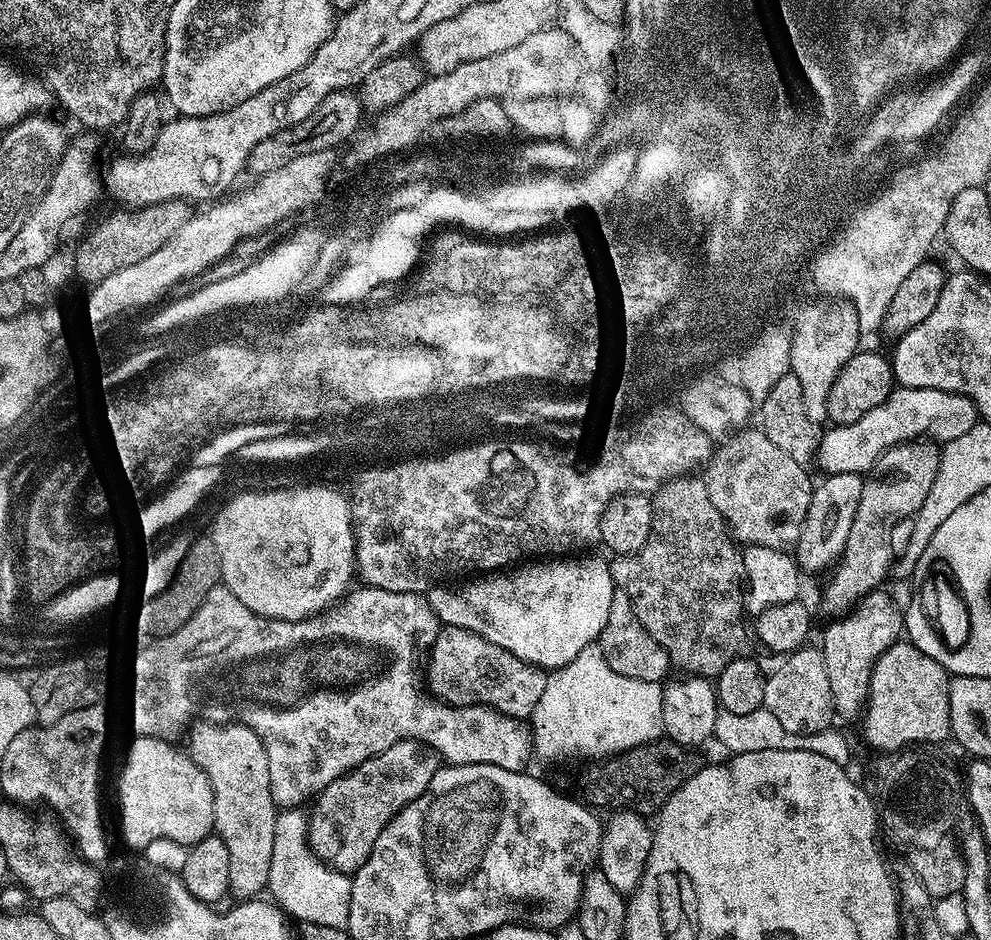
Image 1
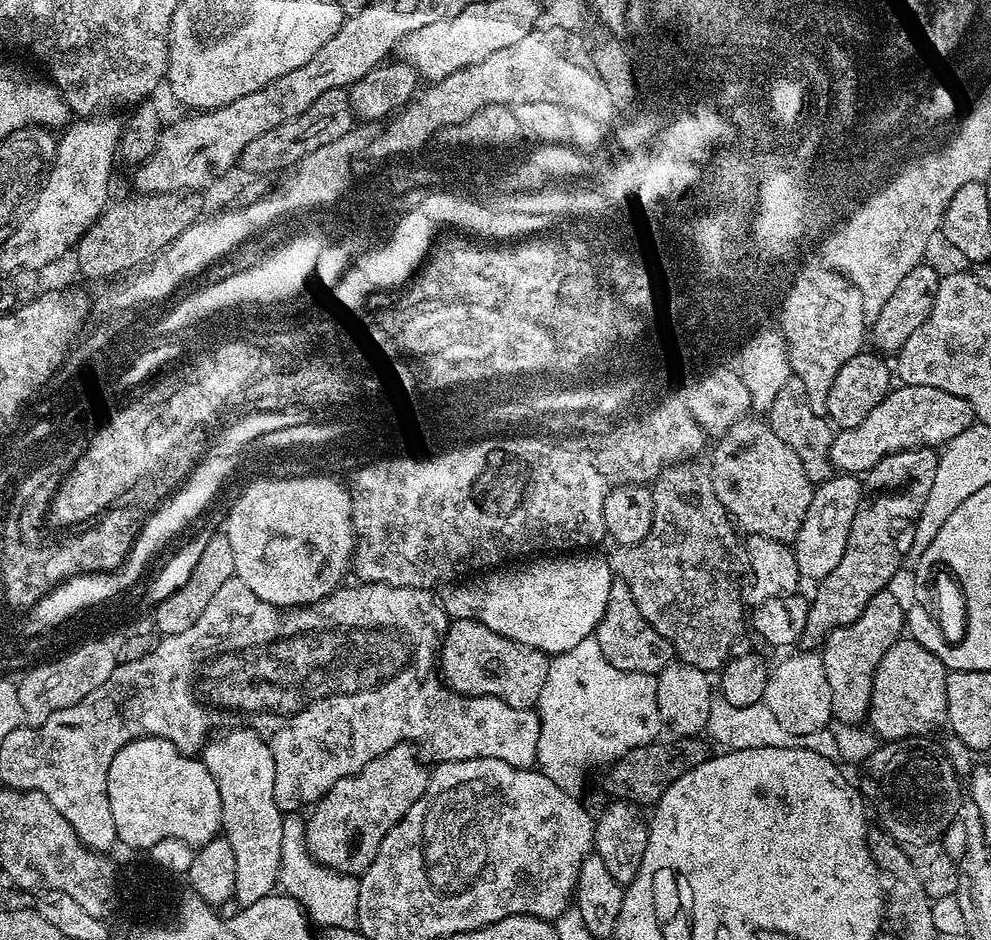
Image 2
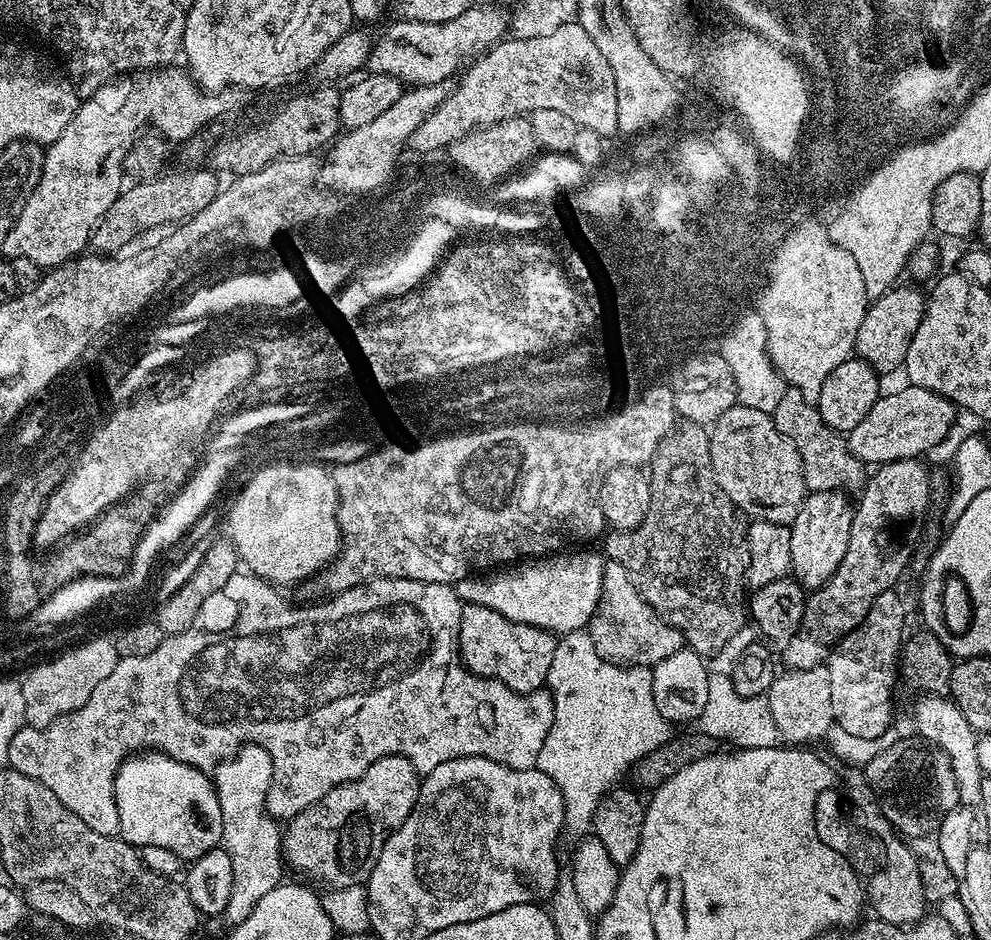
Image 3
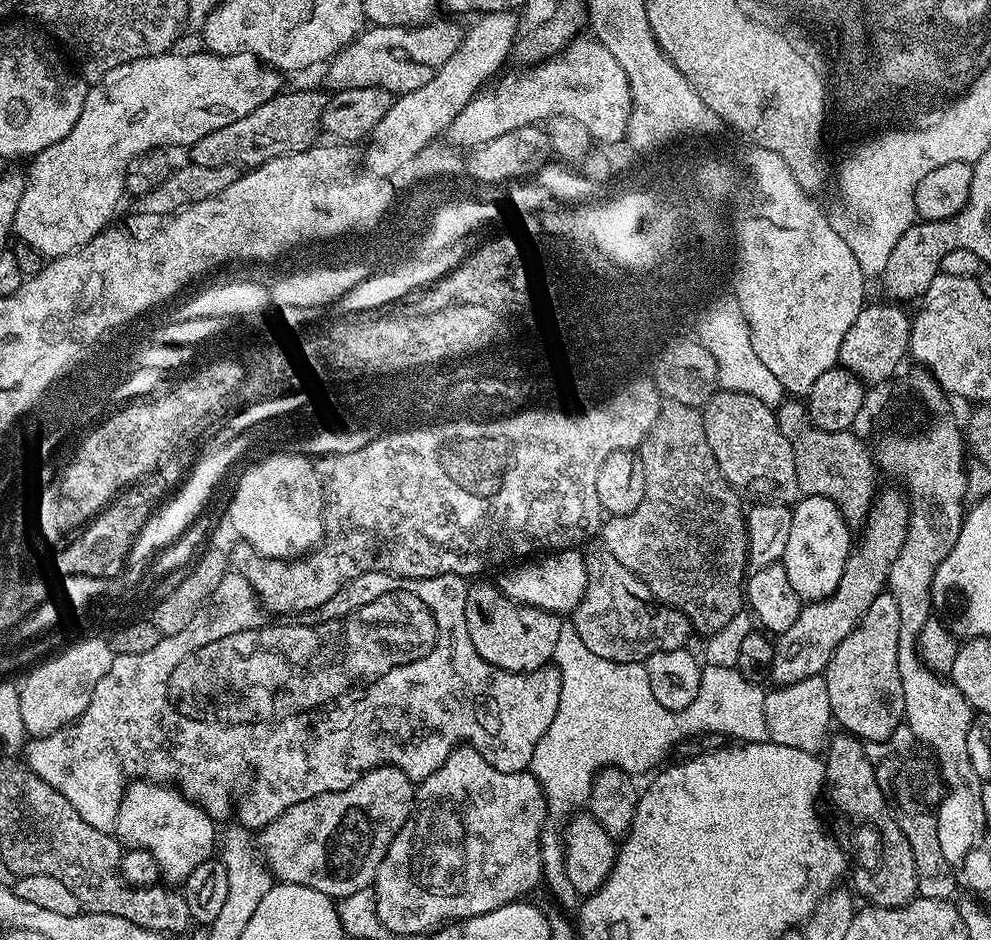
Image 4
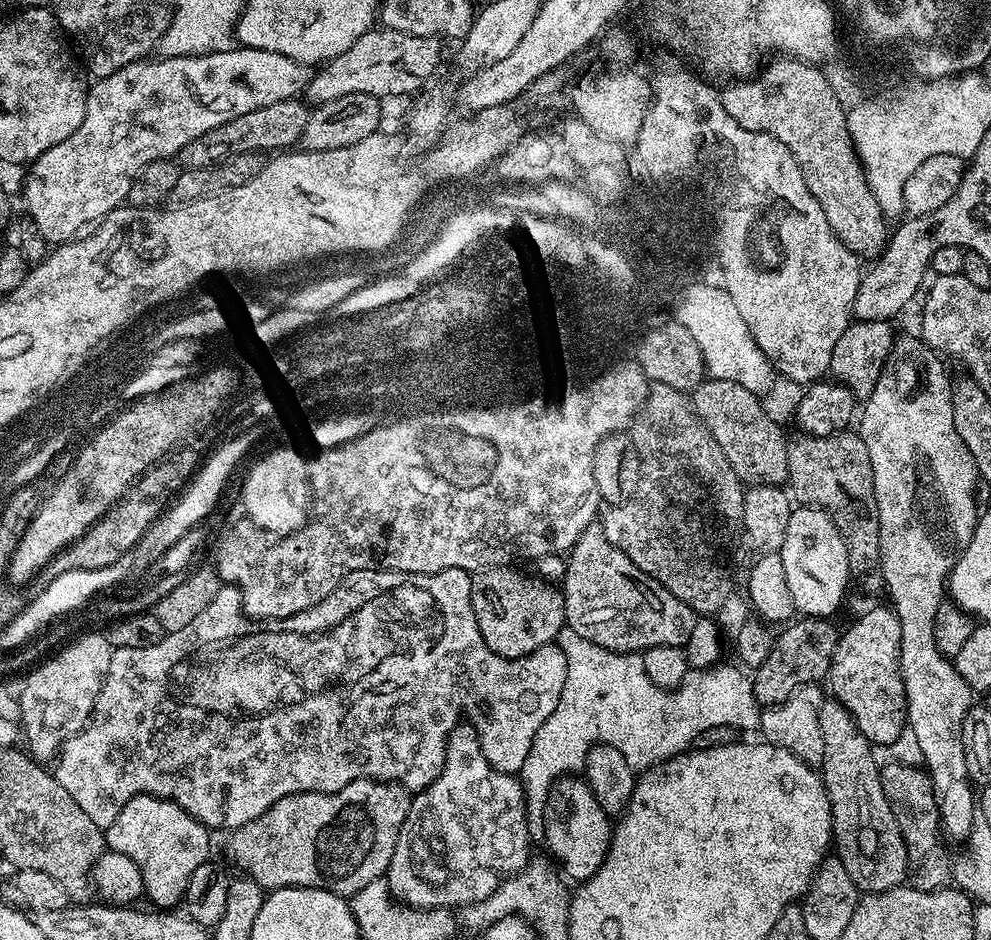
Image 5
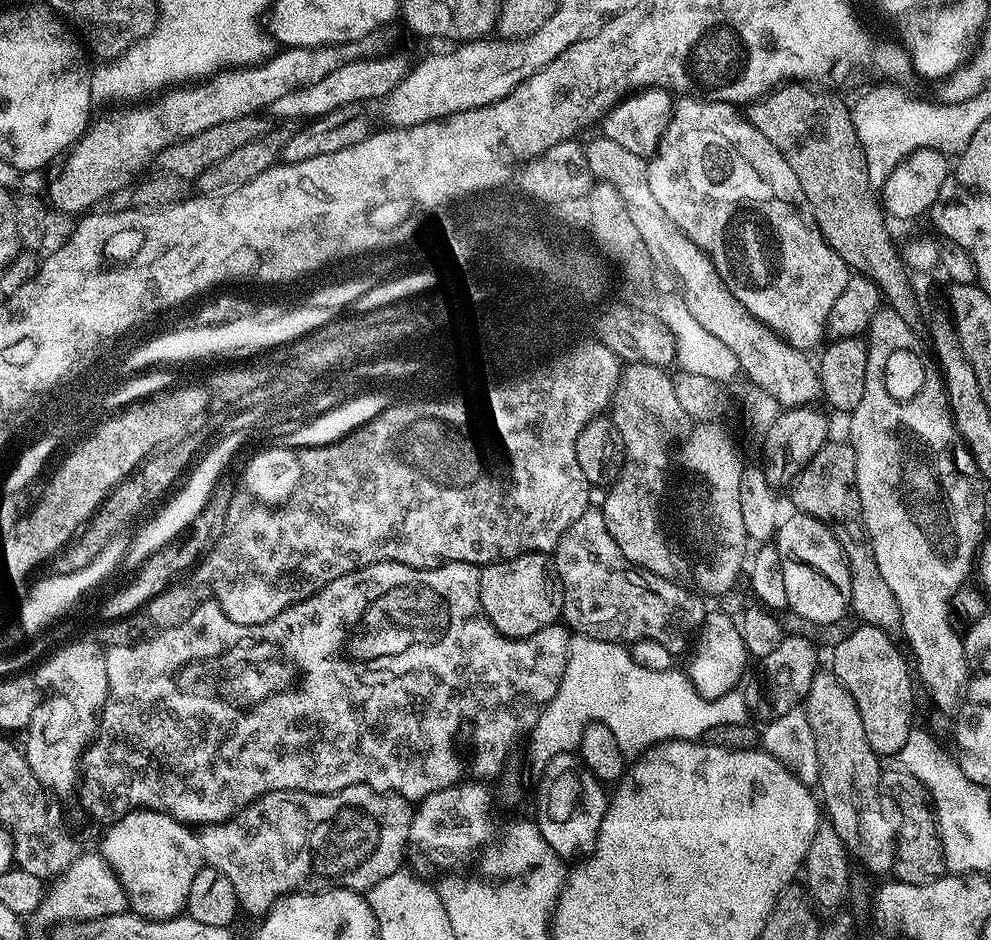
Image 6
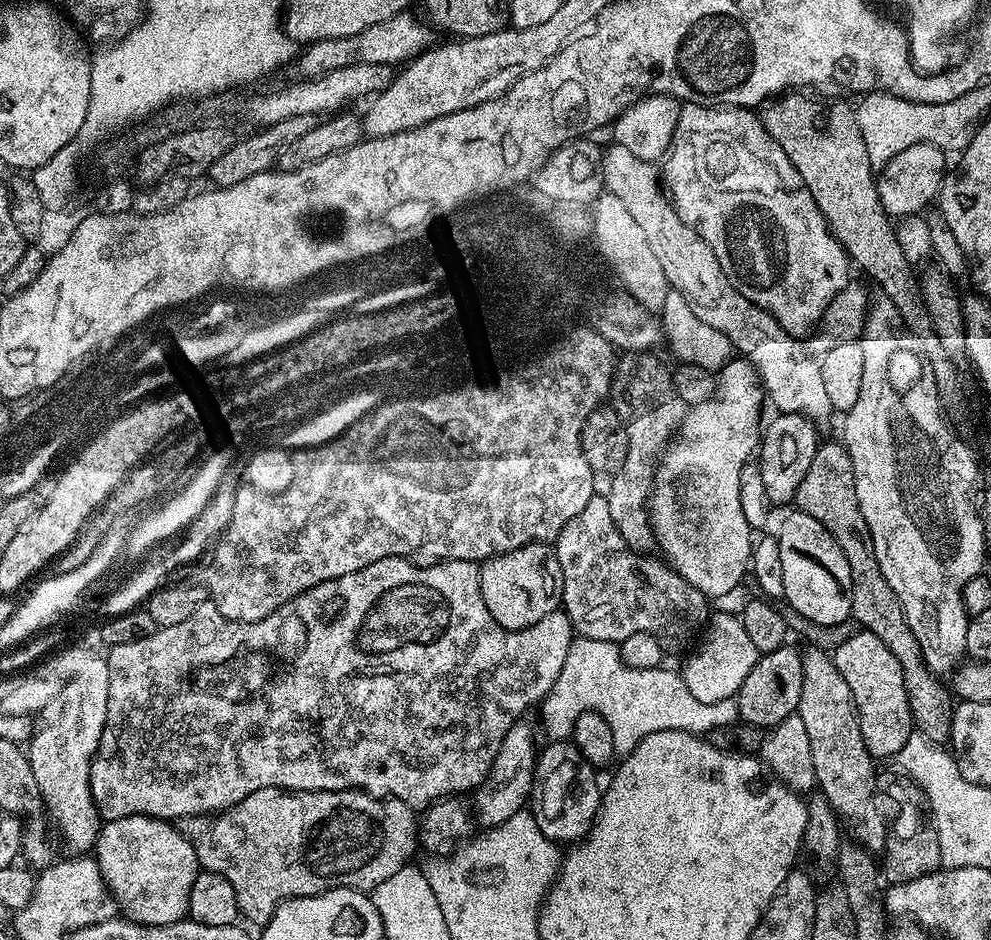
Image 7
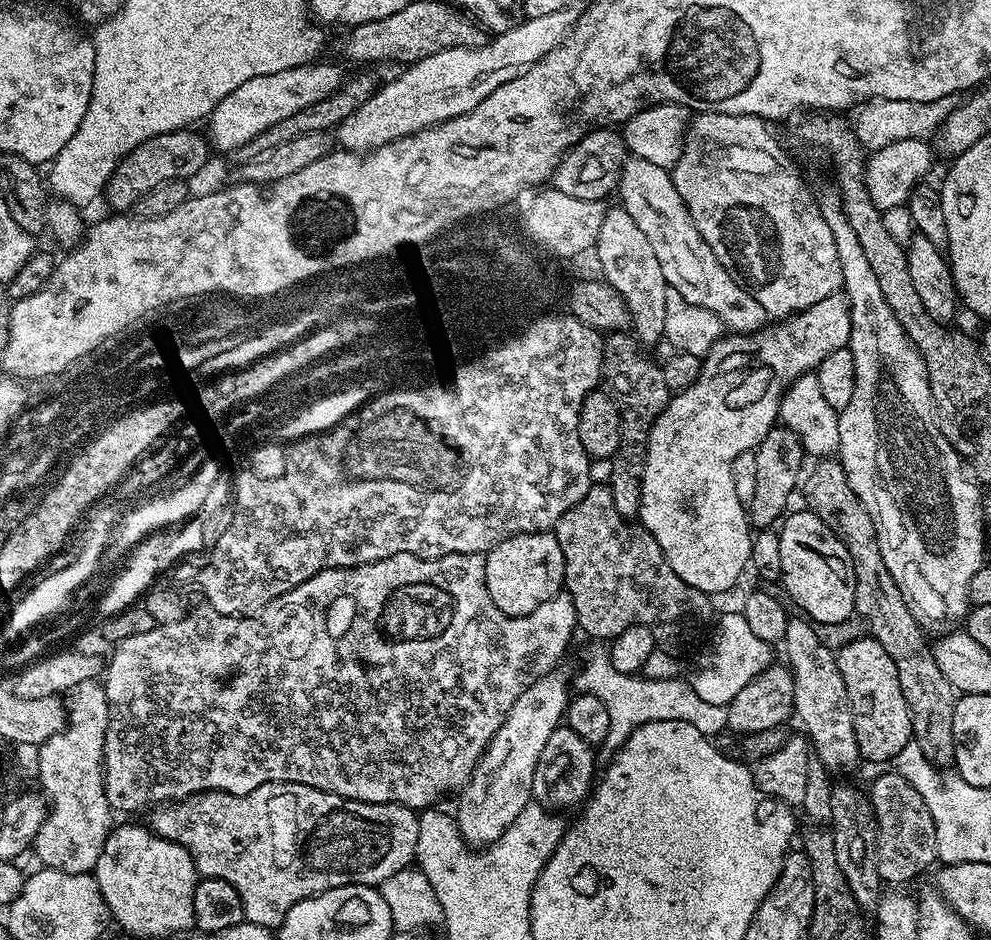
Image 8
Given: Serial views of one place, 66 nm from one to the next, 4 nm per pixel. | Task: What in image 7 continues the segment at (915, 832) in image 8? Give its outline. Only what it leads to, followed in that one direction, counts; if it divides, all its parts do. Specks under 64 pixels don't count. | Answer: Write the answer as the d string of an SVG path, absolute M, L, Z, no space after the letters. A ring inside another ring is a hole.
M907 775L883 777L882 792L896 803L896 821L891 821L888 842L882 853L882 876L889 885L916 880L919 876L929 876L941 867L940 843L936 825L930 819L924 792Z

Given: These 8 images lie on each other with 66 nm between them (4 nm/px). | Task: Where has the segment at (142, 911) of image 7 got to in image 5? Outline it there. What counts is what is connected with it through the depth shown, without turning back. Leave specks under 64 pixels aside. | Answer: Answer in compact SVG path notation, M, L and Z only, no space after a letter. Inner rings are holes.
M135 796L122 806L118 818L104 832L104 842L111 851L126 854L142 870L144 896L152 899L157 909L172 910L183 901L194 870L209 863L208 836L209 829L174 801Z

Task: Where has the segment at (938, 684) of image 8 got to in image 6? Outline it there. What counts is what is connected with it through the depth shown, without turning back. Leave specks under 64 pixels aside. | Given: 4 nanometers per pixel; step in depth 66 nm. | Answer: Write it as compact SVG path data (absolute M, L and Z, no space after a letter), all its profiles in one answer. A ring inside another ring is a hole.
M851 443L823 444L818 454L814 454L814 458L810 458L810 462L796 473L791 481L791 488L790 499L794 502L797 513L817 516L842 546L850 570L851 611L863 623L872 624L875 628L899 629L898 598L894 598L894 593L878 570L872 541L868 539L868 531L864 528L860 491L856 488L856 451Z

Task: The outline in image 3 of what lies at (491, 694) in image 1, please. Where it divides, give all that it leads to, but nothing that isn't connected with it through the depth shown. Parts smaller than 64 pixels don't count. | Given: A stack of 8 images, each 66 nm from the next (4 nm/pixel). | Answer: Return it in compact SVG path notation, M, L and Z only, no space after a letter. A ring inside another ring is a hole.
M464 604L461 607L458 651L464 667L476 676L501 680L515 692L536 692L545 687L550 662L554 662L556 641L557 637L546 629L515 624L498 614L498 610L477 604Z

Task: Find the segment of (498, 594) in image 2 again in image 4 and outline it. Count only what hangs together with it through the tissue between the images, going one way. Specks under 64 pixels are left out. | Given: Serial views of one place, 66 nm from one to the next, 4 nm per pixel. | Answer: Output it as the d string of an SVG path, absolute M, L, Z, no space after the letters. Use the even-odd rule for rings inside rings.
M561 550L544 554L539 558L517 563L508 570L509 572L498 580L498 587L505 596L518 604L529 604L532 608L541 608L557 614L568 614L575 610L580 605L588 585L586 556L583 551L580 553L580 550Z

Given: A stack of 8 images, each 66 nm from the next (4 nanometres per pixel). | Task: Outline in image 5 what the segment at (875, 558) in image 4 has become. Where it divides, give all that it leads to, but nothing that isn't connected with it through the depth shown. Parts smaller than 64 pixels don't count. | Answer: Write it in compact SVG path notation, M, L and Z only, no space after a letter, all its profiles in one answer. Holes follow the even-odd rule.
M800 618L789 623L783 629L785 632L773 639L770 658L766 658L752 676L752 689L761 706L786 702L796 688L815 684L827 677L838 639L838 628L832 623L828 618Z

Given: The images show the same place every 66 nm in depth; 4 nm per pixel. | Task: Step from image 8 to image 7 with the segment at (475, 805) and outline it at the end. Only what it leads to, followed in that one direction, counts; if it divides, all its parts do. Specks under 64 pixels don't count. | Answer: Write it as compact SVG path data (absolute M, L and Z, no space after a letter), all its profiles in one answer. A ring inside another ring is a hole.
M518 722L504 736L502 746L492 763L492 769L488 772L488 777L483 784L475 789L476 808L474 804L474 816L480 820L484 826L495 826L506 822L515 812L521 811L525 807L526 801L532 795L532 782L534 779L534 769L538 755L536 740L532 737L532 728L528 722Z

